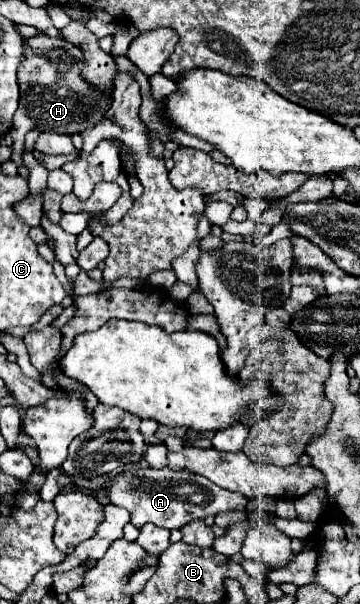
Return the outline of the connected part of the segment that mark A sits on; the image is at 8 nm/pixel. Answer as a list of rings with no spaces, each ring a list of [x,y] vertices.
[[[136,463],[132,467],[128,467],[122,475],[114,477],[114,481],[106,489],[108,489],[110,503],[128,509],[132,523],[138,529],[144,524],[153,523],[172,531],[172,529],[182,529],[184,525],[188,525],[194,519],[206,519],[208,515],[218,515],[224,511],[248,507],[248,499],[244,499],[244,495],[224,491],[222,487],[216,487],[212,481],[208,481],[200,475],[172,471],[168,467],[152,469],[142,463]]]

